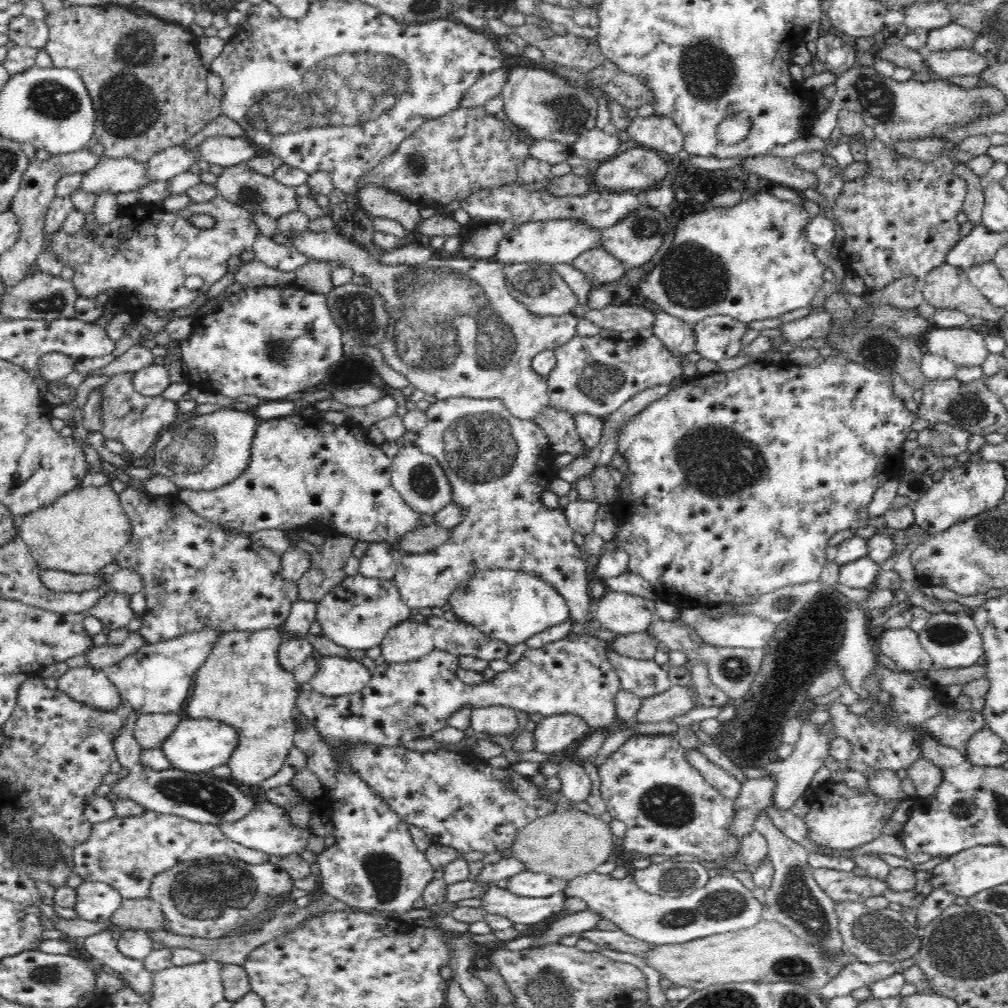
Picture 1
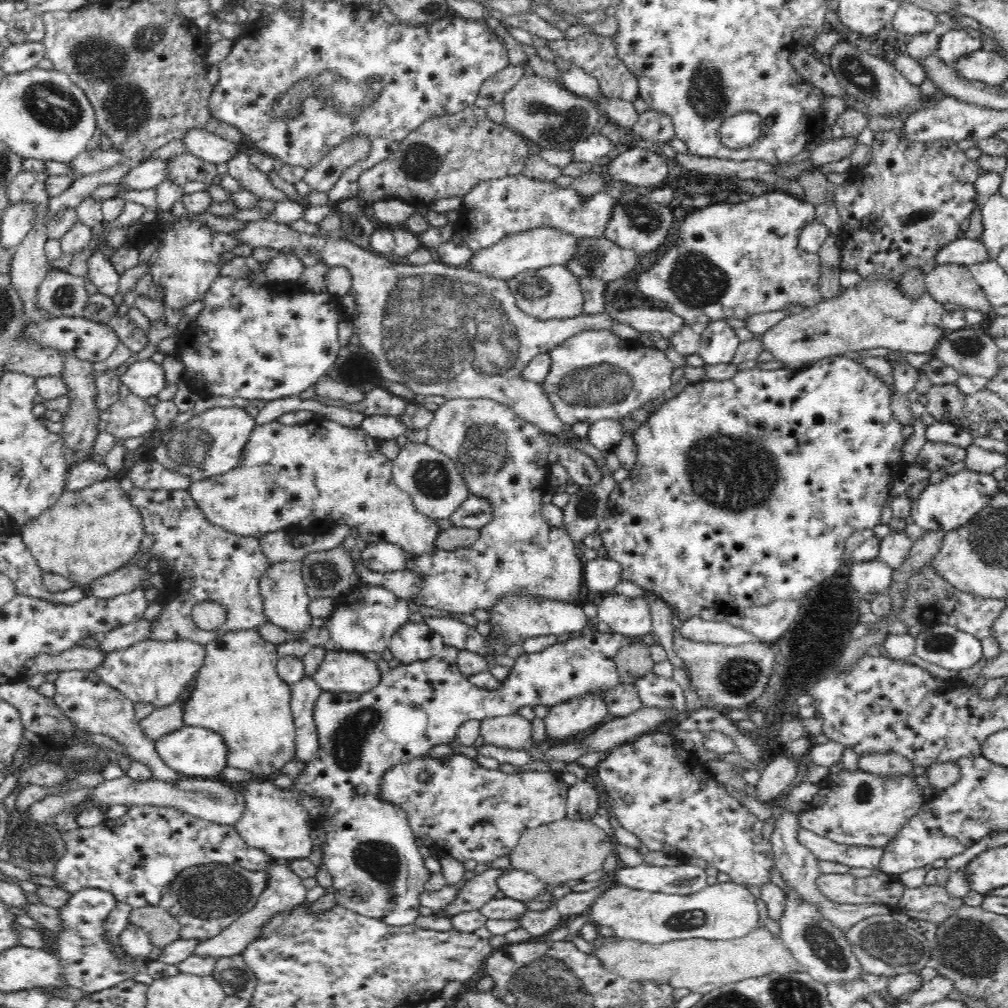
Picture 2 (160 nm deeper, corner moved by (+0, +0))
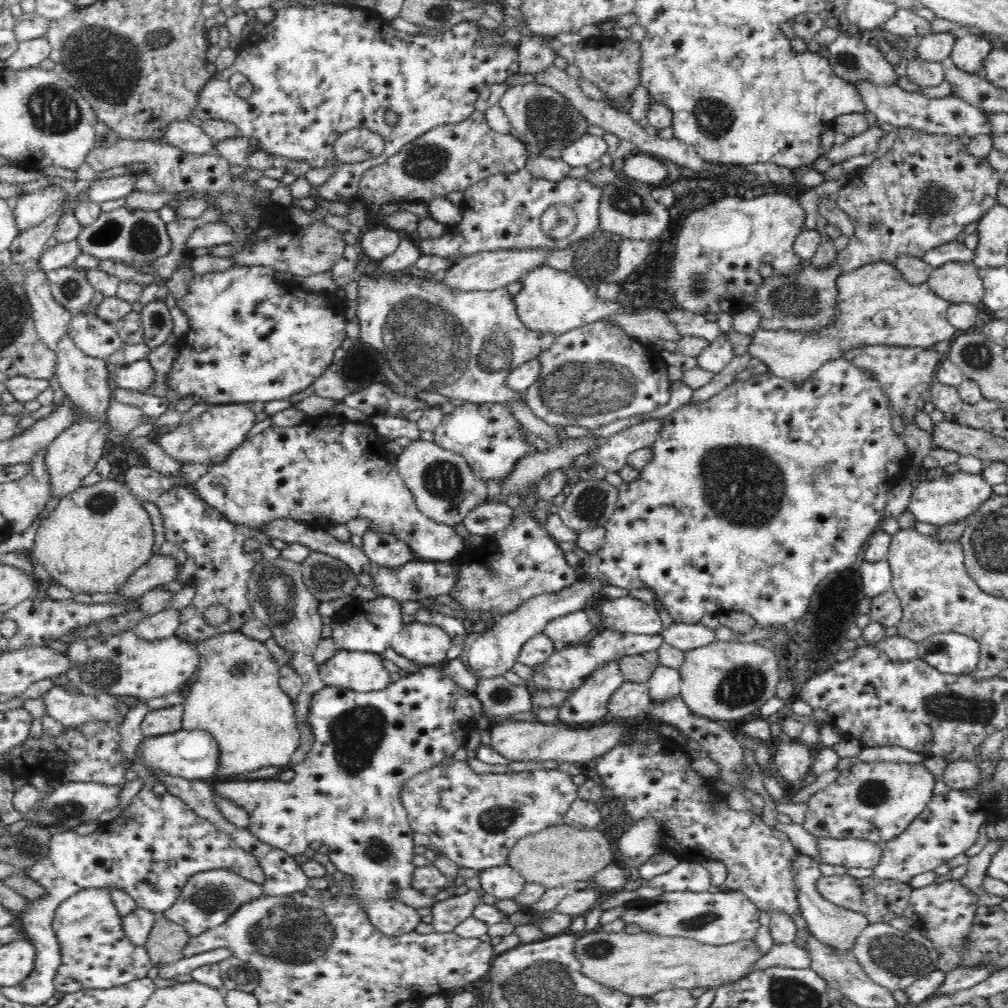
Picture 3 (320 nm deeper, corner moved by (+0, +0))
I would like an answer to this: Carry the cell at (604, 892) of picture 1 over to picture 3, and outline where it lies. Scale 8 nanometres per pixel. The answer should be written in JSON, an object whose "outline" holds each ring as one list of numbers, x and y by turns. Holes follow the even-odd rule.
{"outline":[[725,887,711,889,706,892,668,892,653,899,637,899,625,903,626,913,621,919,626,924,638,924,641,930,660,936,679,936,691,938,712,946,732,944,739,940,754,940,761,924,758,921,760,911,758,907,742,891,730,891]]}

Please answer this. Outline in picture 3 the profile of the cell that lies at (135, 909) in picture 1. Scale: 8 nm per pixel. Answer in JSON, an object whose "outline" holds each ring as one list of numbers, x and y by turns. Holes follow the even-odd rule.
{"outline":[[160,915,154,923,145,944,152,966,160,968,178,963,184,957,184,949,191,936,180,924,176,924]]}

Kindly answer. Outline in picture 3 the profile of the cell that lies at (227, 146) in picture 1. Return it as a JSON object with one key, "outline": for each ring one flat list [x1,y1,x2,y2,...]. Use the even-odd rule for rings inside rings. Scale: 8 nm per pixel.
{"outline":[[176,121,167,125,164,142,186,153,202,155,214,153,212,140,204,133,199,123]]}

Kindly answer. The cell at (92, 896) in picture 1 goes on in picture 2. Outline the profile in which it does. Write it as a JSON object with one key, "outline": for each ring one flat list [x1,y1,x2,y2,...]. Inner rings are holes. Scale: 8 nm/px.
{"outline":[[83,888,73,892,68,902,59,908,62,930,58,933,56,955,63,968,64,985,80,988,83,992,100,992,146,971,149,960,129,955,123,947,116,947,118,941,109,942,107,939,105,922,116,902,117,898,112,892,100,888]]}

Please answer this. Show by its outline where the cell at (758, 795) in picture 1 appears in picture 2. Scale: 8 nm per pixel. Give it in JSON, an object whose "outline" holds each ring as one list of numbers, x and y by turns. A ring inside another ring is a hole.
{"outline":[[776,754,761,772,757,784,760,800,774,800,785,794,785,790,792,786,798,776,799,759,787,754]]}

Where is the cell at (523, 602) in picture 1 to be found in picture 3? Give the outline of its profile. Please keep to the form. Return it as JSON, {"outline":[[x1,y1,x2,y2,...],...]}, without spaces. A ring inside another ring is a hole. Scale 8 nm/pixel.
{"outline":[[578,610,550,621,543,634,546,634,553,642,560,641,566,646,581,645,584,639,593,631,592,623,584,610]]}

